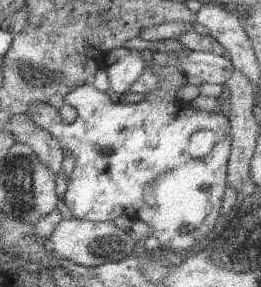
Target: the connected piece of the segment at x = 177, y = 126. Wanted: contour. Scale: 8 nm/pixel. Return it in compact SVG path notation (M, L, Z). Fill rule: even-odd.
M150 58L148 73L161 76L163 84L151 90L152 92L147 94L143 101L133 104L113 102L107 92L98 91L90 83L73 89L66 96L68 104L73 106L73 109L77 109L75 121L64 123L57 108L45 101L38 101L25 115L38 128L48 131L49 137L53 137L64 150L64 157L75 158L74 169L67 178L67 191L64 194L64 203L75 218L111 222L121 215L127 215L133 221L147 223L151 227L150 234L155 235L161 245L180 253L190 250L195 243L205 239L219 221L228 159L232 151L232 127L230 119L223 114L195 110L177 98L177 92L188 83L185 73L181 73L179 69L169 65L153 65ZM201 130L214 131L216 143L209 155L195 159L187 153L187 145L189 137L195 131Z

